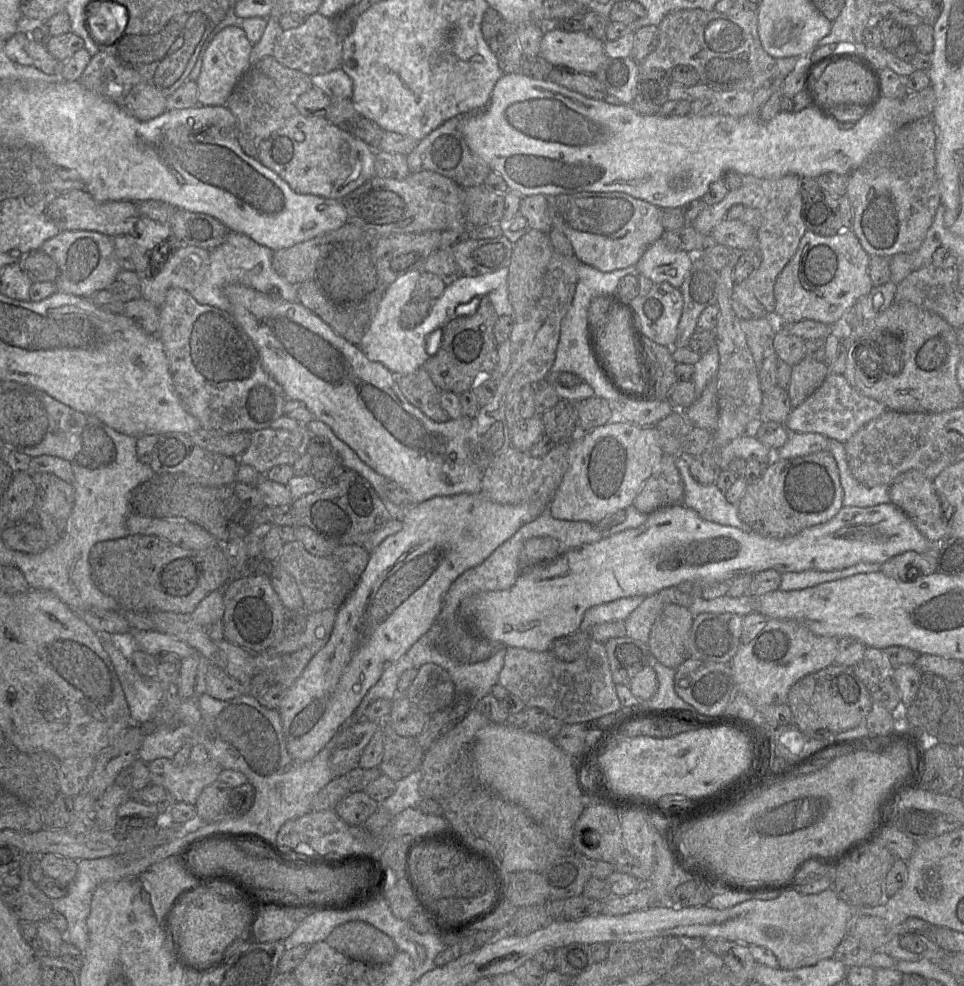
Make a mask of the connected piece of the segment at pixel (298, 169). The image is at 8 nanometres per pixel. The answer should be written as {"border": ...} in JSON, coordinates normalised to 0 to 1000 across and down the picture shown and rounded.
{"border":[[[307,115],[290,131],[270,144],[266,160],[295,183],[307,196],[354,203],[388,180],[391,152],[393,151],[387,151],[367,136],[352,131],[337,119],[316,119]]]}

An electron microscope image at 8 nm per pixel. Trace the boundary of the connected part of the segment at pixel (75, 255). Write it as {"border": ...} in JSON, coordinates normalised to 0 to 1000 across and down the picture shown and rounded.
{"border":[[[62,234],[47,244],[41,254],[52,260],[60,271],[56,285],[59,295],[85,302],[92,302],[104,294],[112,294],[126,275],[118,258],[116,241],[99,234]]]}

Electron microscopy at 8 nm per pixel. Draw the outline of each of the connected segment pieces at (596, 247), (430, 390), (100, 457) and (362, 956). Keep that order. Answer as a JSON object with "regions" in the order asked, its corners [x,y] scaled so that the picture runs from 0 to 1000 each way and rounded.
{"regions":[[[[603,195],[568,201],[573,231],[583,234],[591,243],[595,260],[602,267],[624,276],[659,270],[669,254],[690,234],[684,210],[646,195]]],[[[437,373],[423,380],[413,381],[413,390],[430,413],[452,428],[463,428],[466,420],[456,411],[456,396],[448,386],[444,377]]],[[[94,430],[89,431],[84,447],[84,458],[94,465],[101,474],[112,472],[118,468],[119,452],[105,434]]],[[[377,934],[350,939],[337,955],[358,970],[381,978],[401,977],[413,965],[402,948]]]]}

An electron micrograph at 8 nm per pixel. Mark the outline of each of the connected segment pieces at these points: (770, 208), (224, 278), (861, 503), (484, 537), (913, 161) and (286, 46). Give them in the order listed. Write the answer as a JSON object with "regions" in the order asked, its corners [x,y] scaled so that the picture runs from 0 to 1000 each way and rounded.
{"regions":[[[[771,177],[770,188],[766,192],[756,193],[754,198],[747,205],[741,208],[732,209],[718,226],[718,229],[722,232],[723,235],[729,238],[737,238],[742,228],[752,222],[754,214],[760,208],[769,207],[773,210],[784,211],[788,214],[790,225],[784,234],[786,241],[786,254],[789,259],[789,268],[776,281],[775,291],[798,317],[802,317],[804,315],[805,305],[803,301],[803,289],[805,283],[813,271],[825,259],[829,245],[837,234],[835,226],[832,222],[833,200],[829,194],[830,182],[831,181],[826,177],[815,177],[807,182],[793,182],[780,177]]],[[[240,235],[234,243],[218,254],[217,272],[211,286],[203,291],[198,300],[207,308],[218,309],[240,317],[240,308],[232,298],[233,290],[249,288],[277,298],[283,304],[308,306],[307,289],[298,286],[282,270],[283,254],[269,248],[259,240]]],[[[861,445],[860,457],[864,460],[874,495],[874,513],[900,514],[923,510],[922,492],[898,494],[884,482],[878,465],[877,449]]],[[[499,500],[453,503],[421,515],[417,537],[402,544],[384,560],[372,590],[350,618],[339,653],[322,669],[308,690],[297,700],[288,721],[295,751],[307,774],[326,769],[357,737],[370,717],[395,688],[398,677],[414,668],[454,628],[468,592],[483,578],[501,570],[519,552],[541,533],[555,527],[566,515],[564,508],[535,512],[509,508]]],[[[967,119],[946,123],[930,131],[917,148],[906,154],[891,170],[880,177],[878,199],[885,215],[883,233],[901,260],[924,262],[932,257],[947,256],[955,249],[976,207],[976,194],[971,175],[971,141]]],[[[325,13],[307,28],[295,30],[286,40],[281,57],[291,66],[321,77],[338,75],[355,63],[356,41],[349,33],[344,19]]]]}

